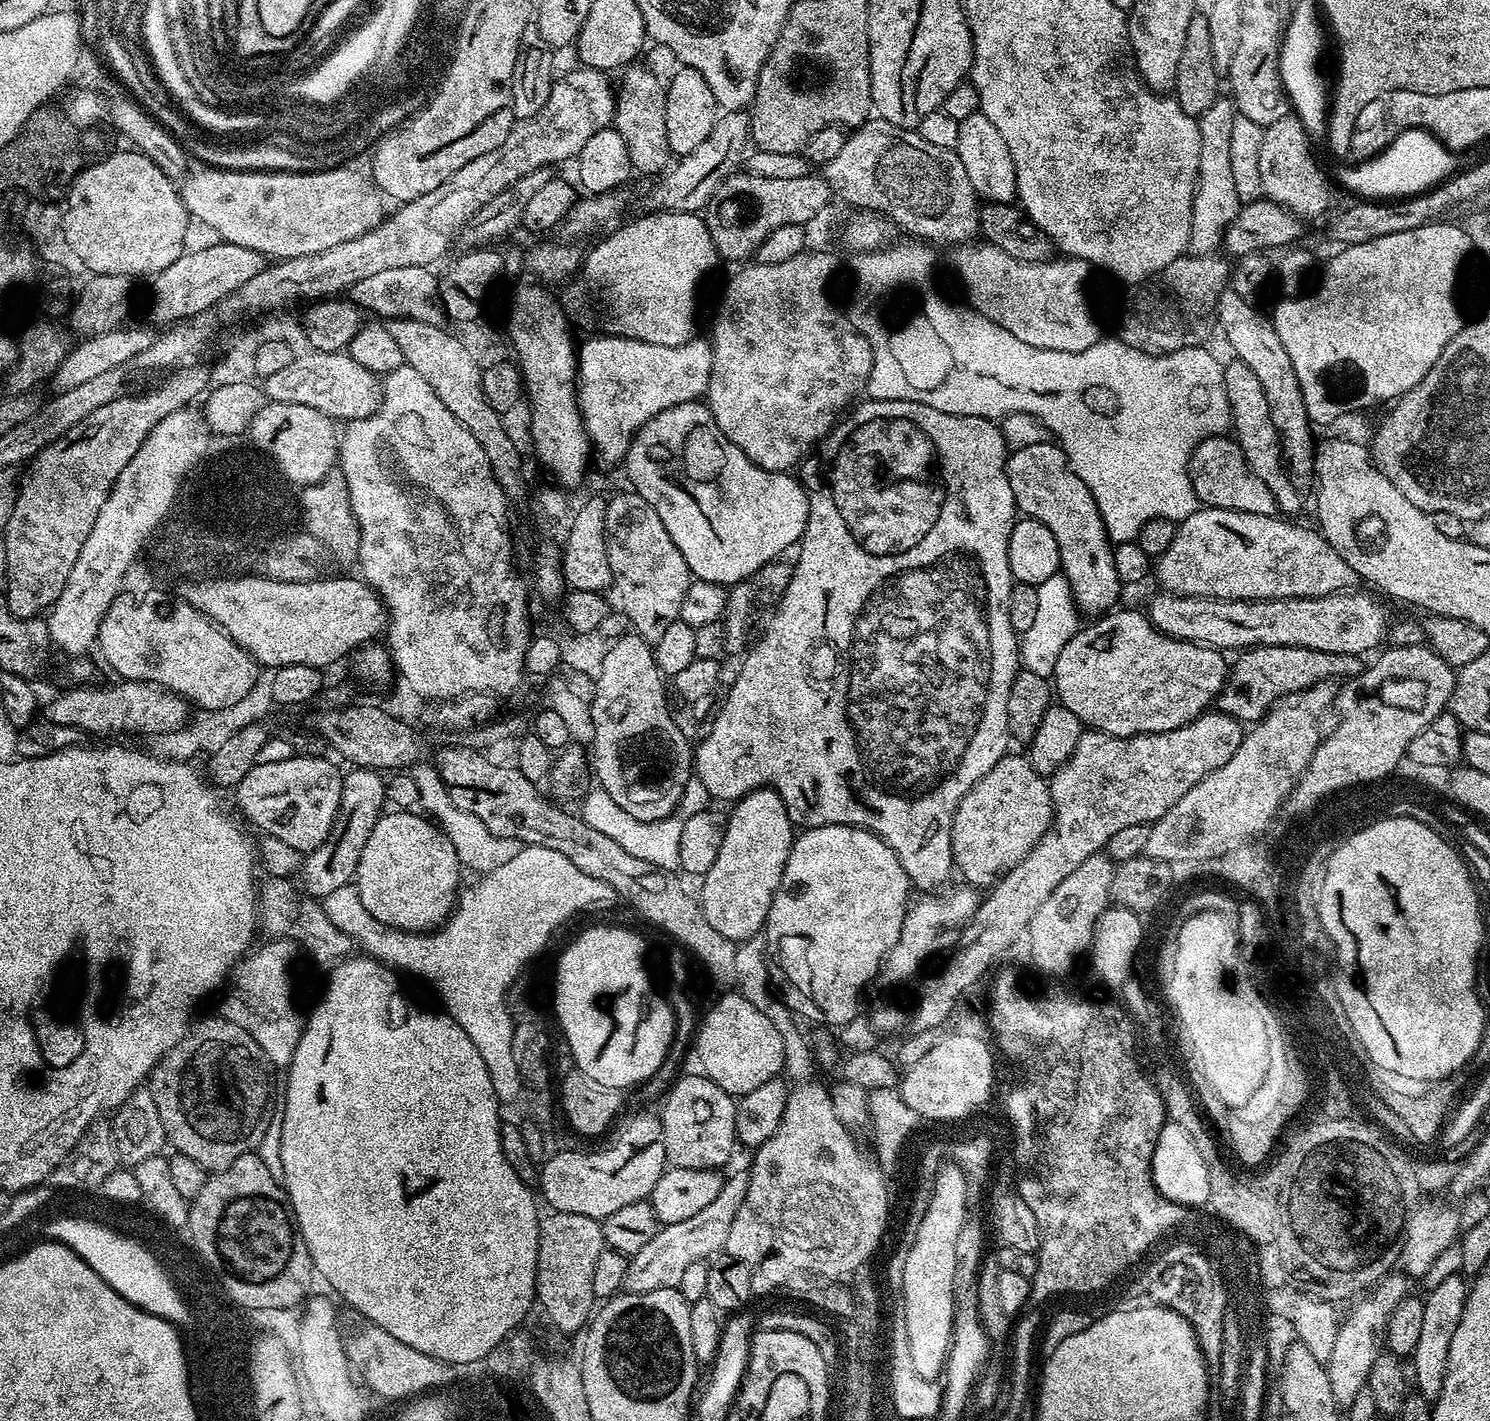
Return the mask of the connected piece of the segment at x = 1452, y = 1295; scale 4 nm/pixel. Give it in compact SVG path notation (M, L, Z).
M1457 1274L1443 1279L1438 1286L1427 1289L1423 1297L1422 1335L1418 1337L1418 1346L1410 1357L1412 1363L1410 1372L1418 1392L1429 1402L1434 1402L1442 1390L1442 1382L1446 1378L1450 1342L1454 1338L1454 1330L1458 1330L1458 1322L1462 1322L1462 1310L1466 1306L1469 1287L1469 1281L1463 1275Z

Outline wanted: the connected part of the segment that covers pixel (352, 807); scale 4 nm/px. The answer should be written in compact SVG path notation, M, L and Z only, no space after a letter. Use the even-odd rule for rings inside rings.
M353 767L351 771L352 773L344 776L340 809L332 824L332 833L326 838L326 842L322 842L322 846L303 857L304 865L300 868L304 875L302 888L309 896L323 898L334 894L338 886L353 883L356 867L366 846L366 838L370 838L370 830L374 830L385 811L385 777L374 768Z

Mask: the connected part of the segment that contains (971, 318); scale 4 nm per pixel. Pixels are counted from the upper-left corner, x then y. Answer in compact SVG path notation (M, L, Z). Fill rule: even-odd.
M905 239L905 244L892 244L881 247L875 251L861 251L856 256L856 270L854 280L864 280L872 292L892 292L892 300L900 300L904 296L904 304L900 304L900 312L908 316L907 330L912 332L912 368L908 368L908 384L912 384L912 376L916 376L916 398L914 402L922 402L926 406L934 406L934 410L942 410L946 414L959 414L960 416L986 416L989 418L1003 418L1012 412L1025 412L1034 415L1045 425L1049 433L1058 441L1060 448L1071 462L1072 469L1086 482L1090 494L1094 494L1094 500L1098 502L1098 508L1102 514L1102 520L1108 530L1108 539L1113 545L1135 541L1139 537L1142 526L1151 520L1171 520L1179 522L1194 514L1198 507L1196 490L1192 485L1192 474L1190 465L1192 463L1192 452L1207 436L1225 435L1232 427L1232 411L1230 402L1226 398L1226 386L1224 385L1224 364L1216 361L1212 352L1207 352L1207 347L1183 348L1177 352L1143 352L1142 350L1124 343L1119 338L1102 338L1094 342L1094 346L1086 346L1081 352L1070 350L1054 350L1046 348L1035 348L1019 338L1014 338L1010 330L1003 329L996 322L990 321L981 312L963 303L955 304L947 300L942 293L936 289L936 280L932 277L932 267L936 264L936 256L931 252L933 249L927 243L917 242L915 239ZM948 380L948 396L940 392L940 396L920 396L920 384L944 384Z

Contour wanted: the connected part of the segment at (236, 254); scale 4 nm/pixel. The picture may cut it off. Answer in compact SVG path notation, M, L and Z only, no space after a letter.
M215 243L197 252L185 250L178 262L170 262L166 270L156 273L151 281L154 319L165 320L163 323L171 326L177 320L187 320L200 312L215 309L217 302L238 290L238 286L250 282L250 278L254 278L266 266L266 258L261 252L237 244Z

